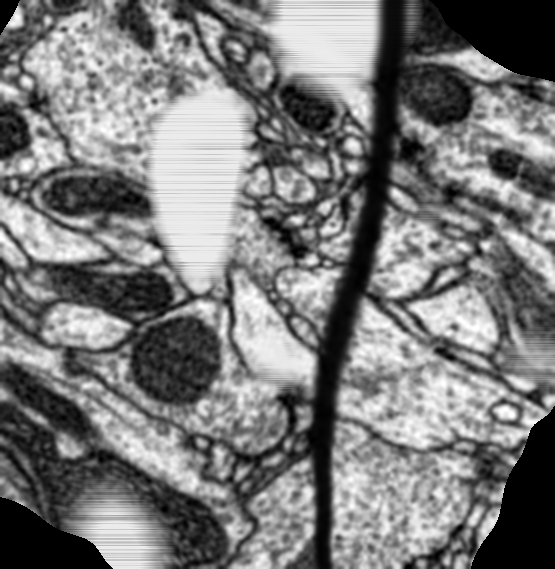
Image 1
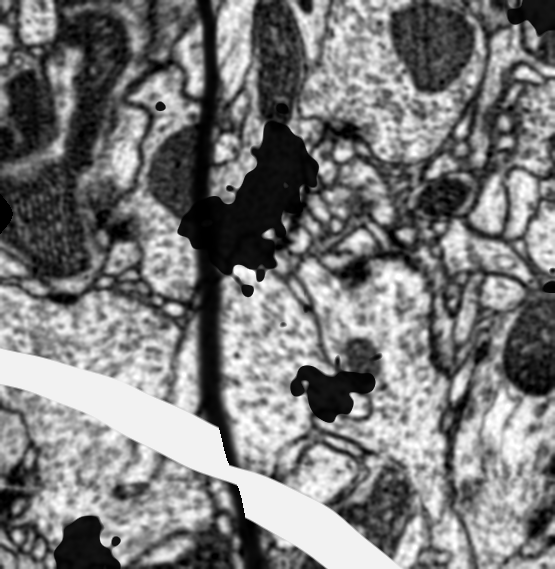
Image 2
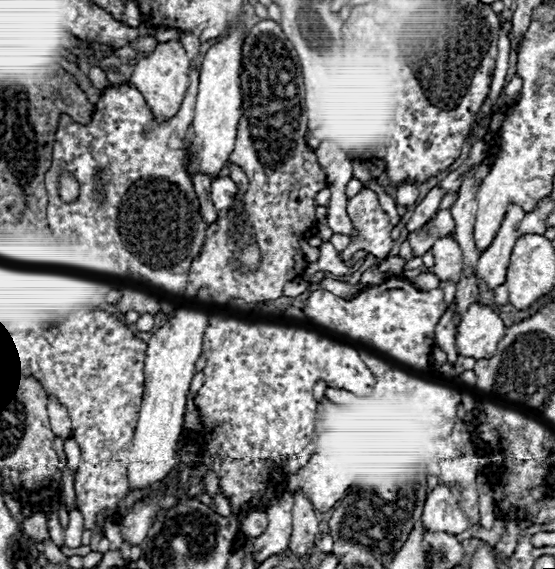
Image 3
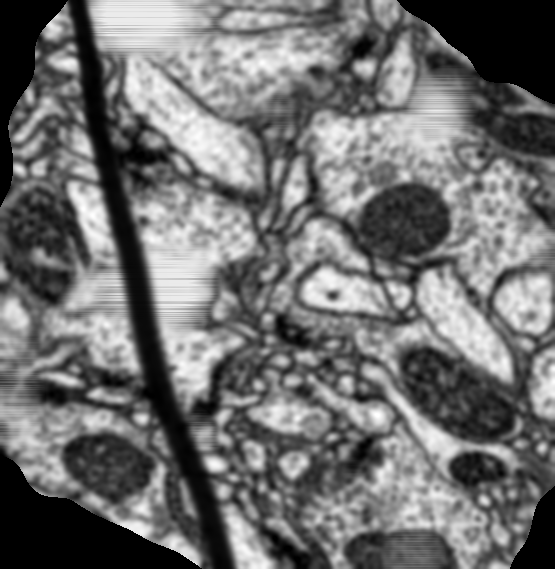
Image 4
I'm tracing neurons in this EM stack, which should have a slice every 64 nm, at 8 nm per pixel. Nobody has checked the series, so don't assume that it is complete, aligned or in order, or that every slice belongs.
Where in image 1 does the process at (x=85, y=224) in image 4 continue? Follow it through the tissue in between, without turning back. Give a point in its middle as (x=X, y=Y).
(x=460, y=318)

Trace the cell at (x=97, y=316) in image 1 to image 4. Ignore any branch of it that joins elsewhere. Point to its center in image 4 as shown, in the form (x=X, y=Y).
(x=526, y=302)

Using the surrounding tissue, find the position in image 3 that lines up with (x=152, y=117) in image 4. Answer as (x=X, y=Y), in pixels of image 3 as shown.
(x=174, y=436)

